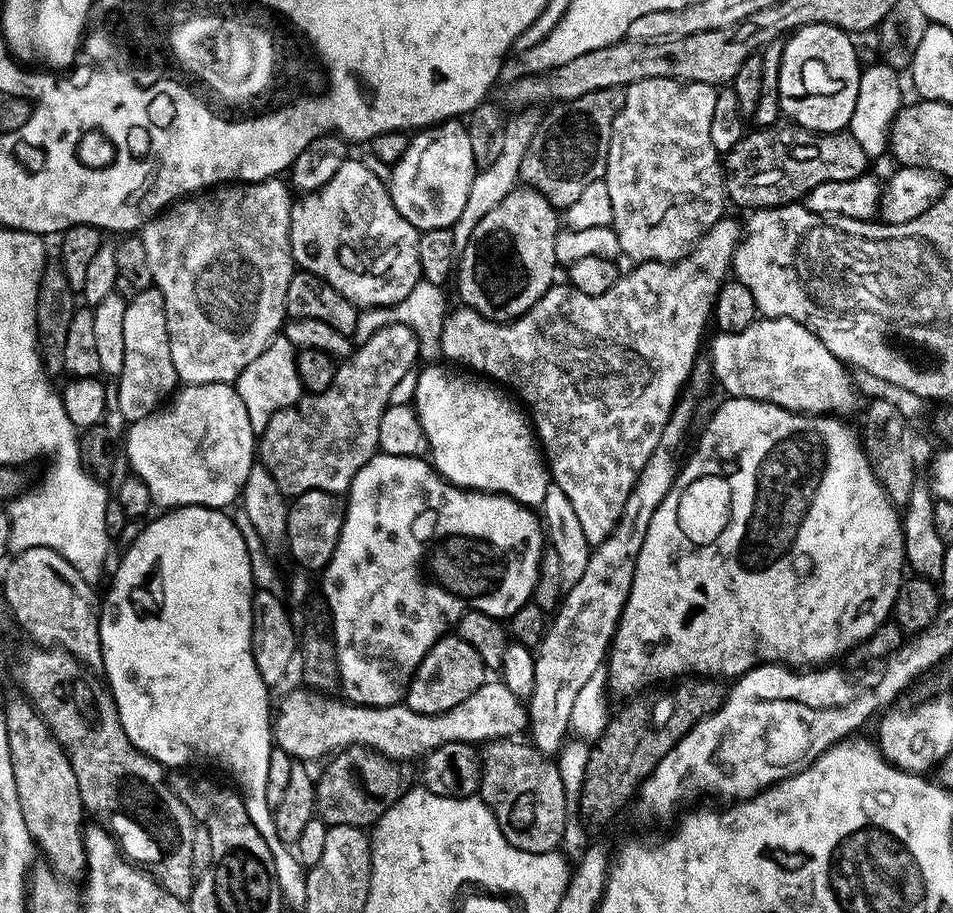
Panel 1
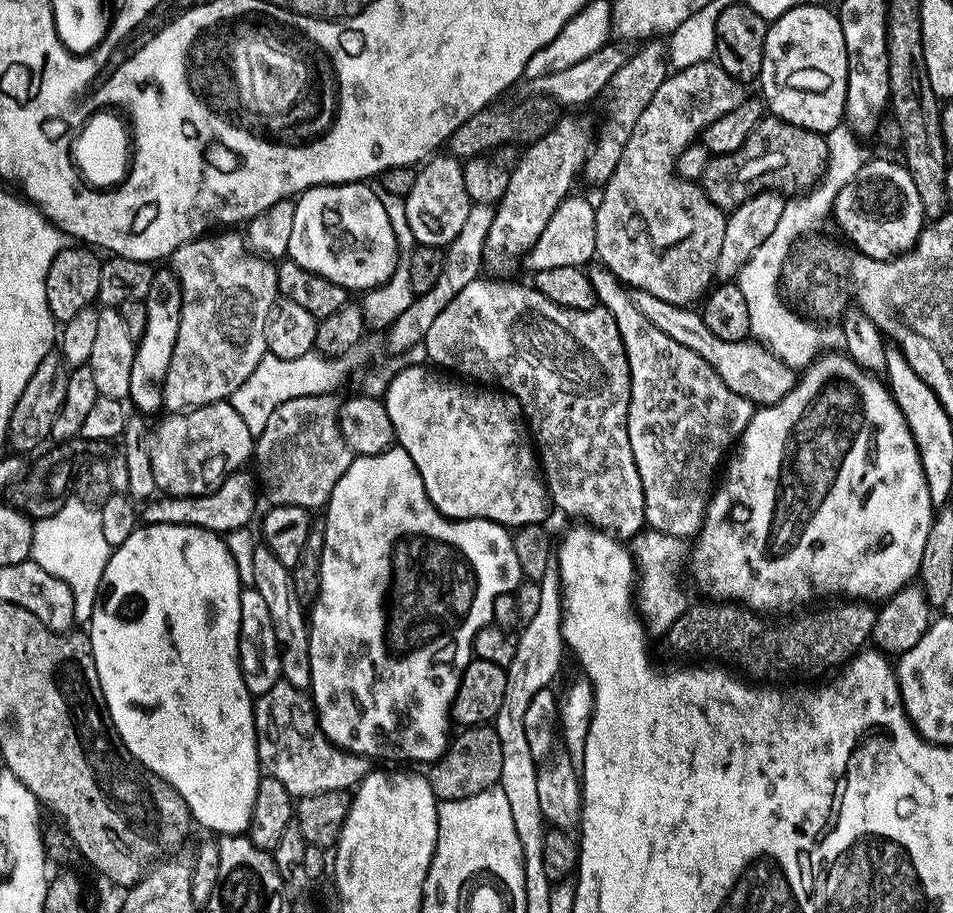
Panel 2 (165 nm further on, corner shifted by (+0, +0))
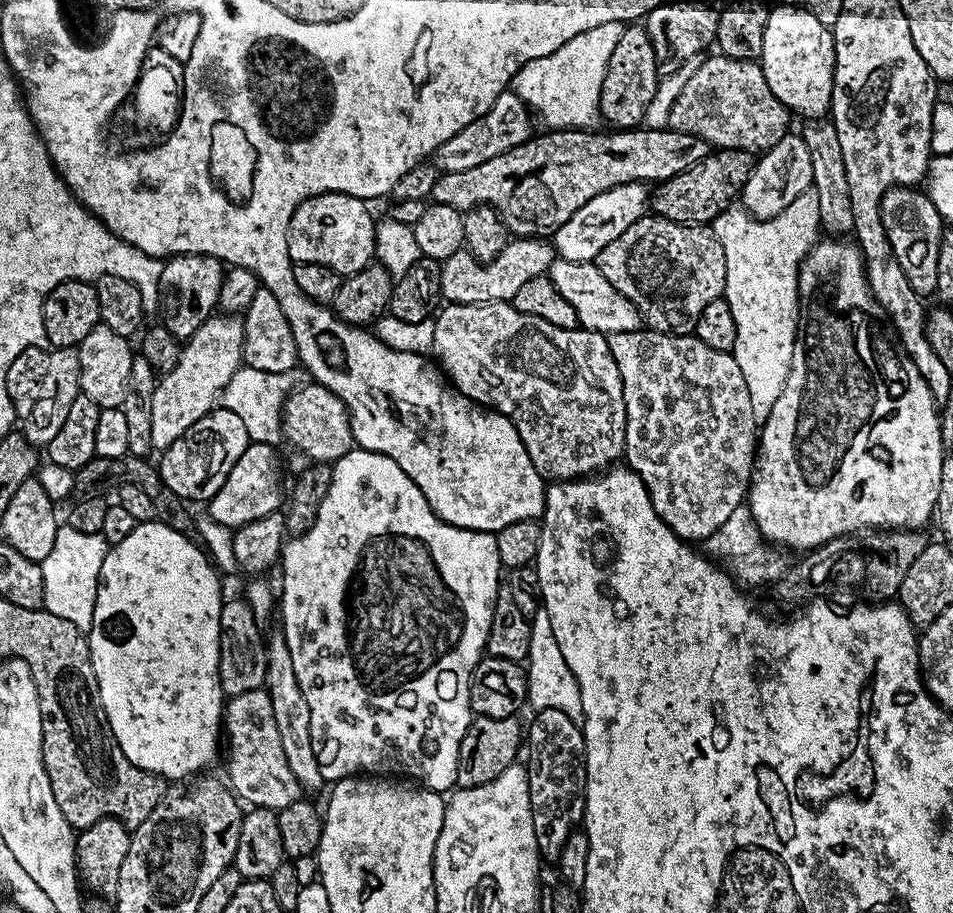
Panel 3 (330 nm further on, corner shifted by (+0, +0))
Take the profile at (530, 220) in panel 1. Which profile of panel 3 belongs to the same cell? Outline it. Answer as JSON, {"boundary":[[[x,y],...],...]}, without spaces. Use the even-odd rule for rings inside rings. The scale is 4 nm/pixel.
{"boundary":[[[640,22],[629,23],[622,30],[618,42],[614,42],[610,62],[606,62],[600,94],[602,120],[616,130],[641,127],[650,102],[654,102],[656,88],[660,85],[660,81],[656,51],[649,40],[647,27]]]}

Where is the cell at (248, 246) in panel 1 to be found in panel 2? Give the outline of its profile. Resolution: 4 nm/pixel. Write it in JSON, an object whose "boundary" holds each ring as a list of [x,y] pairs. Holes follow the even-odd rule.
{"boundary":[[[220,230],[215,234],[202,235],[178,246],[178,250],[171,254],[170,267],[180,283],[182,310],[164,383],[164,408],[169,413],[185,411],[186,406],[227,401],[232,392],[238,390],[250,378],[259,360],[268,351],[266,318],[270,314],[270,306],[274,306],[278,298],[277,265],[253,252],[245,237],[236,232],[239,231]]]}

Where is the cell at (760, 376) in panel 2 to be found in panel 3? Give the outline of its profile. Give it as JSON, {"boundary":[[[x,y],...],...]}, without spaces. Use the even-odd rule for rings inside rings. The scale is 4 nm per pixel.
{"boundary":[[[556,258],[553,259],[546,275],[554,282],[558,294],[562,294],[562,298],[566,298],[570,306],[574,306],[574,314],[578,314],[580,319],[579,327],[605,334],[634,331],[641,327],[642,321],[638,309],[625,296],[618,294],[618,290],[614,290],[610,282],[606,282],[606,274],[602,274],[600,267],[593,261],[570,262]]]}

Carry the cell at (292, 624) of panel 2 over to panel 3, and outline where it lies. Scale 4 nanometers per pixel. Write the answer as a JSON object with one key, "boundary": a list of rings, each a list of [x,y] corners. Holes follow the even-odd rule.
{"boundary":[[[276,630],[272,637],[268,636],[266,647],[268,665],[264,687],[270,694],[270,706],[274,706],[274,722],[278,722],[278,738],[282,738],[286,762],[290,762],[290,770],[294,770],[294,778],[298,778],[301,789],[321,787],[325,781],[318,770],[310,738],[310,706],[306,706],[306,698],[302,698],[302,686],[298,686],[298,674],[294,674],[294,661],[290,659],[290,650],[284,641],[283,631]]]}

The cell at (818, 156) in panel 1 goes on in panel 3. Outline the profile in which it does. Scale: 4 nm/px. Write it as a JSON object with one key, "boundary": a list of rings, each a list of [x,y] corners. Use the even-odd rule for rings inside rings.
{"boundary":[[[721,148],[709,151],[706,158],[690,166],[682,174],[655,185],[650,196],[650,208],[657,216],[679,224],[711,225],[727,208],[733,207],[735,198],[752,173],[753,153],[742,148]]]}

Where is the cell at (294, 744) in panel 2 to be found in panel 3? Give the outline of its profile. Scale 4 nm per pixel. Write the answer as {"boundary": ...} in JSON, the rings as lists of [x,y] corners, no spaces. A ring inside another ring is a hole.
{"boundary":[[[267,688],[246,690],[246,694],[231,697],[224,709],[224,724],[226,725],[226,752],[228,748],[226,780],[245,805],[279,810],[290,806],[290,802],[301,799],[300,783],[298,778],[294,778],[294,770],[290,770],[290,762],[286,762],[286,754],[282,750],[282,738],[278,738],[278,722],[274,722],[274,706],[270,706],[270,694]]]}

